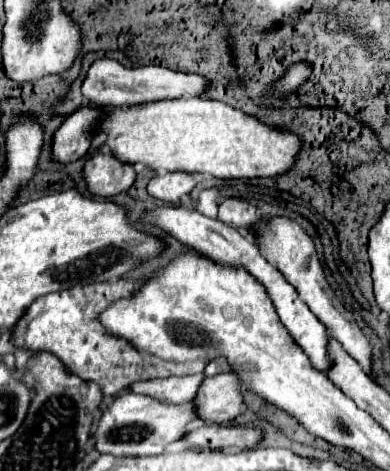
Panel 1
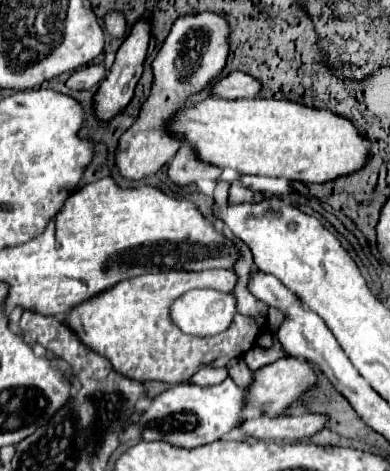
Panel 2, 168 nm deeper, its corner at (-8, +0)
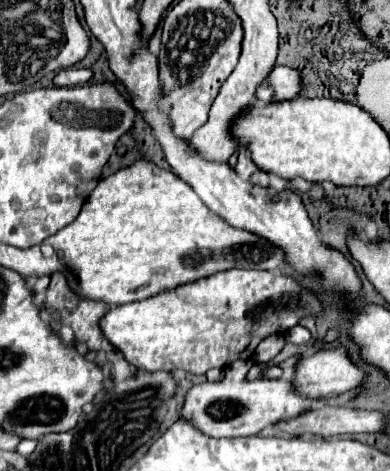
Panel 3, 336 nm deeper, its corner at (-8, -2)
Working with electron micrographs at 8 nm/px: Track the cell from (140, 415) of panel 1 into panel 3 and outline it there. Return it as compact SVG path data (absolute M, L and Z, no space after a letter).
M236 360L226 368L226 376L220 382L202 382L186 392L184 406L180 410L180 420L190 422L196 430L212 438L238 438L258 434L262 428L272 426L280 420L298 416L310 410L310 398L302 398L292 390L292 384L284 378L280 380L246 380L248 362Z

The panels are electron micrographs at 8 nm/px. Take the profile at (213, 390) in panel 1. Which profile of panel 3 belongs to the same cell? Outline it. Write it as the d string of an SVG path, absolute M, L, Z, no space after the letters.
M330 348L330 350L318 350L312 356L300 358L292 370L290 382L294 384L296 392L300 392L300 396L312 396L314 400L318 400L318 398L332 398L342 392L354 390L356 386L362 384L362 378L364 378L364 372L354 362L350 362L344 348Z

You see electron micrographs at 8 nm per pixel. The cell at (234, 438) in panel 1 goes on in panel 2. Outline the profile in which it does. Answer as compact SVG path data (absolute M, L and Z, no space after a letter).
M302 414L302 416L260 416L254 420L246 420L240 426L252 438L282 438L282 440L300 440L306 436L314 436L324 430L328 424L328 416L324 414Z

